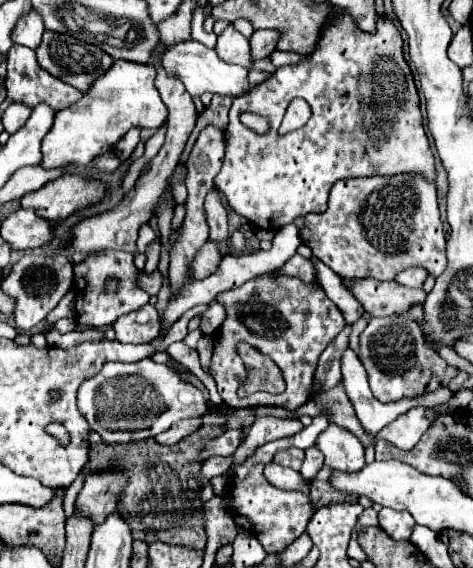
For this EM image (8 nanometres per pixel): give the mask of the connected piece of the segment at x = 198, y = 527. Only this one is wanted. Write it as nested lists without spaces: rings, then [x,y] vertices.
[[[208,413],[204,415],[204,423],[198,431],[186,435],[176,445],[160,445],[154,439],[132,441],[126,445],[92,445],[90,461],[86,463],[88,473],[118,469],[128,473],[128,485],[120,495],[120,515],[128,521],[134,539],[154,543],[162,541],[168,545],[204,549],[206,547],[206,531],[204,531],[204,501],[200,499],[202,487],[196,491],[188,489],[188,475],[200,475],[200,451],[212,441],[212,437],[226,431],[224,423],[228,415]]]

